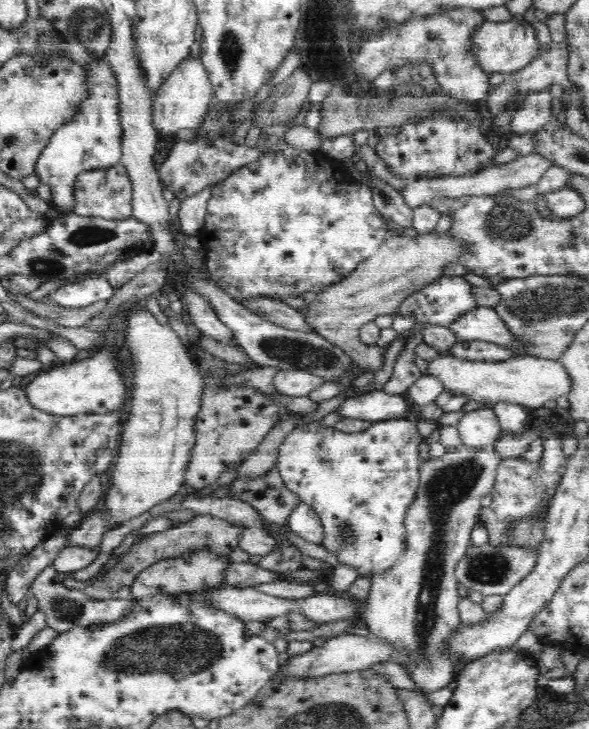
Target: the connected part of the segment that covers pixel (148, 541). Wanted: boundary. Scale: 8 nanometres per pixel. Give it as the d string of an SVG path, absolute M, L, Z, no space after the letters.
M195 515L185 523L174 525L163 532L156 532L142 536L138 542L134 542L123 555L122 560L98 579L94 579L83 591L96 600L131 599L131 586L138 574L146 570L148 566L163 559L172 559L184 554L196 553L197 550L208 550L218 557L229 555L238 548L238 537L243 528L234 526L217 516Z

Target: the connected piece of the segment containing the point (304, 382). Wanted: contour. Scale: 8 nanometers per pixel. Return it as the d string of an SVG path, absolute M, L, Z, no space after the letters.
M279 370L272 381L276 394L292 397L307 397L326 380L305 370Z

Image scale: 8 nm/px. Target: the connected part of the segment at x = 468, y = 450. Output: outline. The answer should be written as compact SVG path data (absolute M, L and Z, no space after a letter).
M494 443L474 448L468 445L446 450L443 456L430 456L419 463L419 489L416 498L406 510L404 529L406 529L406 550L392 568L374 574L371 578L371 591L362 616L366 627L377 640L397 649L399 659L395 661L405 667L405 671L416 683L419 690L434 692L440 688L453 686L458 656L450 650L450 642L462 625L459 613L460 594L455 568L467 554L472 544L470 534L479 518L480 499L495 488L496 470L503 461Z

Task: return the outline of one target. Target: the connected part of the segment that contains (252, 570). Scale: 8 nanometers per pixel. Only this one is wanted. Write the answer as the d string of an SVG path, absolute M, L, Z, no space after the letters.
M248 561L240 564L230 563L225 570L222 583L241 589L256 586L256 584L270 584L276 582L278 578L280 576L276 575L276 572L266 570L260 567L260 564L251 564Z

